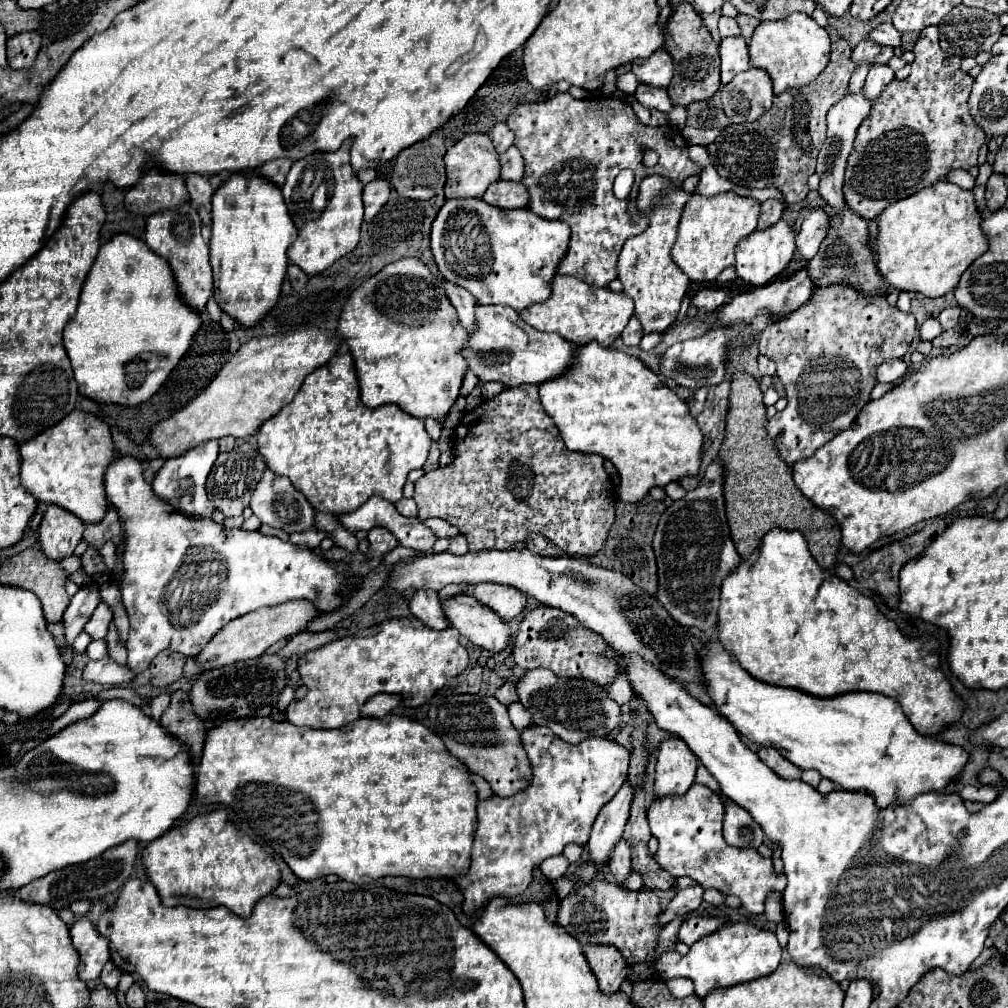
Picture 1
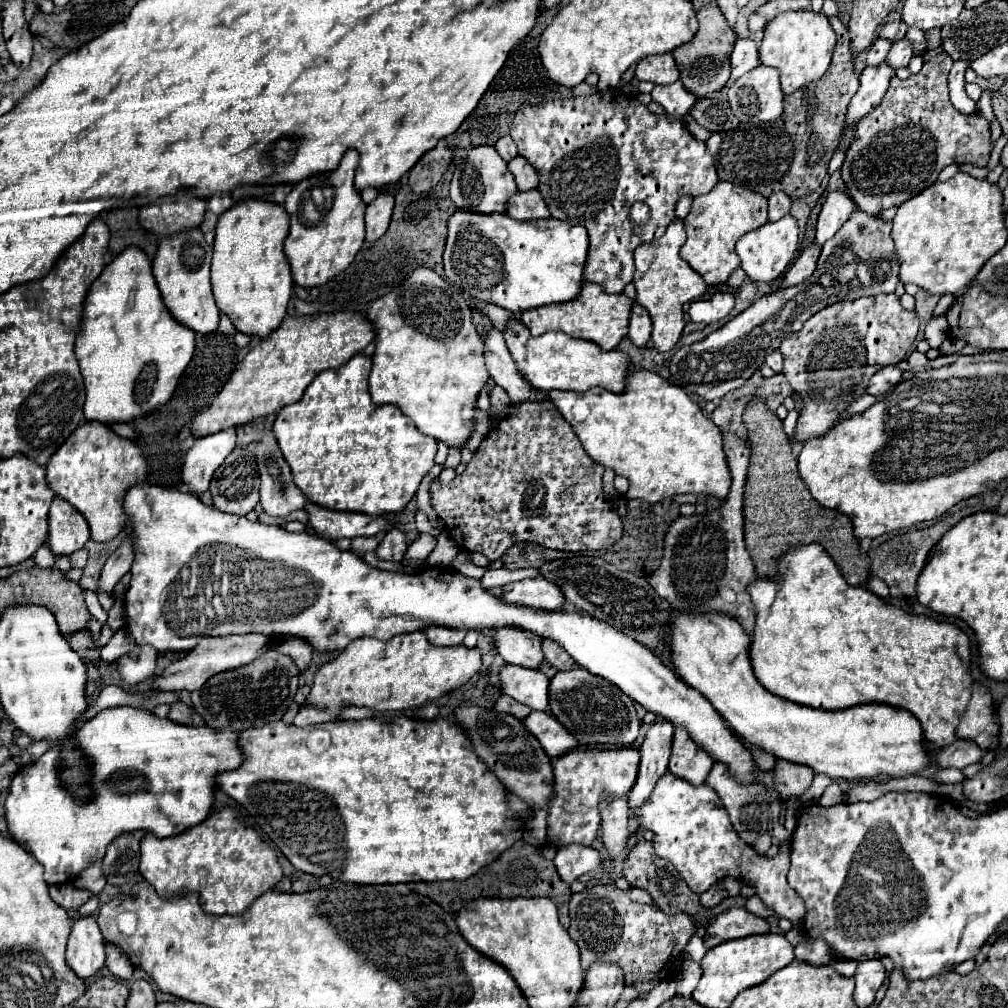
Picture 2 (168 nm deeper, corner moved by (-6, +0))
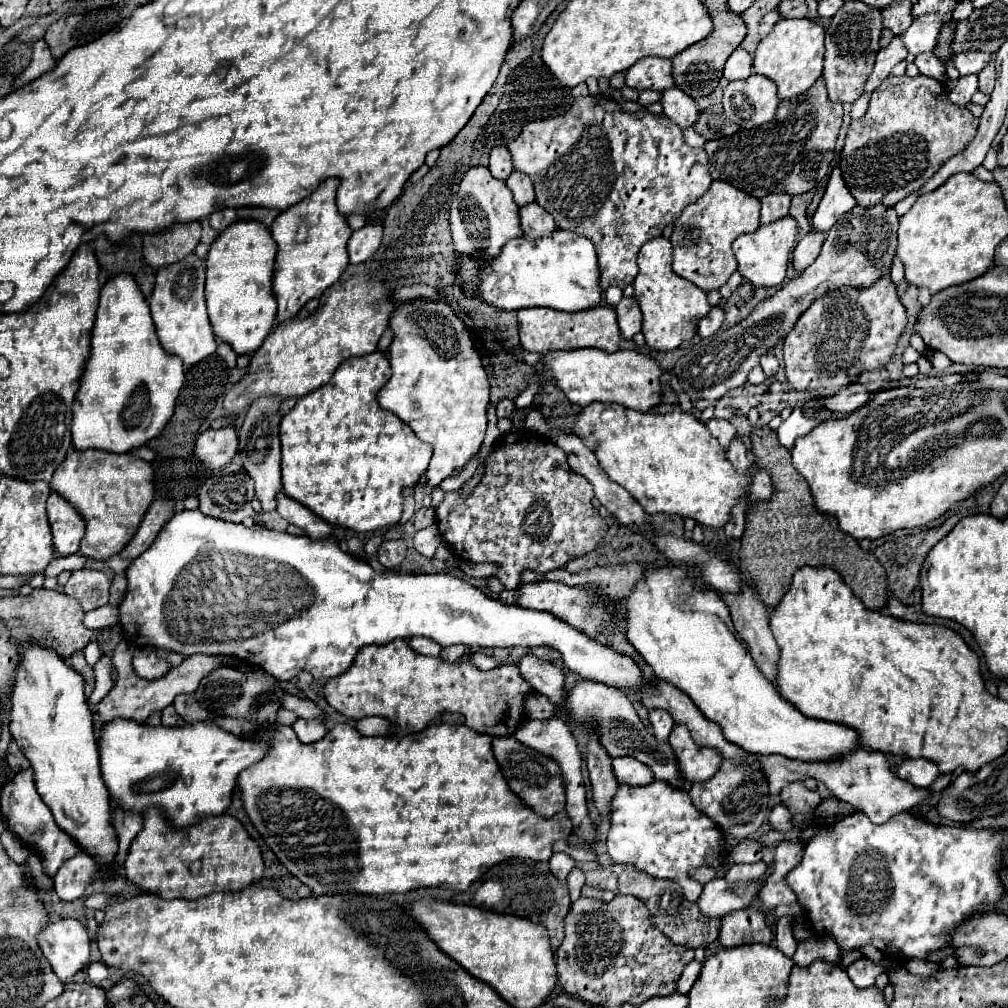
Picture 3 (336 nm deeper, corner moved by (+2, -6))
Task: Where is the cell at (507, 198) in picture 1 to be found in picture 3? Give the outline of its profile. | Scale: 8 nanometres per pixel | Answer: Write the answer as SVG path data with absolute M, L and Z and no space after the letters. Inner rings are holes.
M537 202L521 206L519 208L519 218L521 218L521 230L523 230L525 238L549 236L553 230L557 230L549 212L545 212Z

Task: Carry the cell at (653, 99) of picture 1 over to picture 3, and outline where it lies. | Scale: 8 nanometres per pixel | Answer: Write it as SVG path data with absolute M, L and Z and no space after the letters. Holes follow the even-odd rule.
M679 88L665 90L661 94L661 106L663 106L663 114L681 128L693 126L695 120L699 118L699 108L687 94L679 92Z

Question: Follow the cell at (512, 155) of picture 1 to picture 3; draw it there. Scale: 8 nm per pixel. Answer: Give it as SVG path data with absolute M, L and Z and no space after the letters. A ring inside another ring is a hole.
M511 172L511 176L507 178L507 186L513 192L513 198L517 202L517 206L529 204L535 200L535 192L533 192L533 182L527 174L523 172Z

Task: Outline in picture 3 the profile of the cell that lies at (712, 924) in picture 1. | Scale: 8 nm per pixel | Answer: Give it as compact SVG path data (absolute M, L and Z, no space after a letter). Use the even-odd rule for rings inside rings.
M743 908L729 912L721 918L719 944L723 948L755 944L755 942L771 942L773 934L765 922L765 914L757 908Z

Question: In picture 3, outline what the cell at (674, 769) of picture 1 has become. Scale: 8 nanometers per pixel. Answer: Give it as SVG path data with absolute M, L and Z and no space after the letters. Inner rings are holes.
M683 724L673 728L669 736L669 744L673 748L673 754L679 766L679 774L685 782L693 784L693 782L709 780L713 772L719 768L719 764L723 762L723 758L717 756L715 750L697 746L691 740L691 734L687 732L687 728L683 728Z

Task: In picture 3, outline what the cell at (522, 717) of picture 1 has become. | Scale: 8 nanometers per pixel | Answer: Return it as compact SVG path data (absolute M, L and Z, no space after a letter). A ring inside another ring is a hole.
M553 716L549 720L525 720L513 734L519 742L523 742L525 746L531 746L533 750L549 756L551 760L555 760L561 768L561 776L563 776L563 786L565 786L565 794L567 794L567 814L573 820L575 826L575 834L585 840L585 842L593 842L593 822L587 818L587 806L585 806L585 786L583 786L583 778L581 778L581 752L577 748L577 742L569 730L569 726L559 718Z

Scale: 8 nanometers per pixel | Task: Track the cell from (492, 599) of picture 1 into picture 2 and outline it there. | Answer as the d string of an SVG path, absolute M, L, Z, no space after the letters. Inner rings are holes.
M541 576L533 580L511 582L503 586L503 590L503 600L509 604L523 604L543 610L559 610L567 604L559 586L555 586L555 582L547 582L547 578Z

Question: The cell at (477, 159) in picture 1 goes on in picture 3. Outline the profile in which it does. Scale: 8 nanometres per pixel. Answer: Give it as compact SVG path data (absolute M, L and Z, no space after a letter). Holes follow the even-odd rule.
M481 164L471 166L465 172L465 176L459 182L459 190L457 190L457 196L455 196L449 212L451 212L451 234L453 234L453 244L455 244L457 254L473 254L473 256L481 256L481 258L495 258L507 240L521 236L519 206L513 202L513 194L507 188L507 184L503 180L493 178L493 174L489 172L487 166L481 166Z

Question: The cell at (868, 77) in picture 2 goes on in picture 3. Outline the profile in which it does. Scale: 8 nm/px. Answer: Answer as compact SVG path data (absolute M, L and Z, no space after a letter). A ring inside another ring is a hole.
M899 36L893 38L893 42L891 42L887 48L879 50L879 52L877 52L877 58L875 58L873 72L871 72L871 76L867 78L867 82L865 82L865 94L871 94L871 92L891 74L891 68L893 68L897 62L905 60L905 56L907 56L907 50L903 48Z

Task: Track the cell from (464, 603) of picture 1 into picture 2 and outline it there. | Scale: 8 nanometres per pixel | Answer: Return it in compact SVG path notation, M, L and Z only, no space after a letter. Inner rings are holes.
M501 628L493 632L495 648L507 664L539 670L543 664L541 638L519 630L519 628Z

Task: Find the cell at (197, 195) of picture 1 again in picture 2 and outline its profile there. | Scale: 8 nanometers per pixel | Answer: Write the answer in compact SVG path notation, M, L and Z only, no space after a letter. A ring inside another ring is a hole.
M229 194L213 196L213 198L209 198L209 200L207 200L209 210L211 210L211 212L215 212L217 216L219 216L219 214L223 214L223 212L227 212L229 208L233 208L233 204L235 204L235 200L233 200L233 196L229 196Z

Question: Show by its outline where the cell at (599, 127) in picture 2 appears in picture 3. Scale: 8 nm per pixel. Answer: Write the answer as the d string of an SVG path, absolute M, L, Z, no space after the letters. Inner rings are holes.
M601 94L577 98L563 116L529 122L515 140L507 142L507 148L513 156L513 168L533 180L535 202L555 218L557 228L581 234L595 244L601 290L631 284L639 272L639 248L647 240L661 236L663 228L673 224L683 208L703 196L713 182L705 150L687 146L677 124L671 124L663 114L651 114L647 108L641 114L625 112L617 100Z

